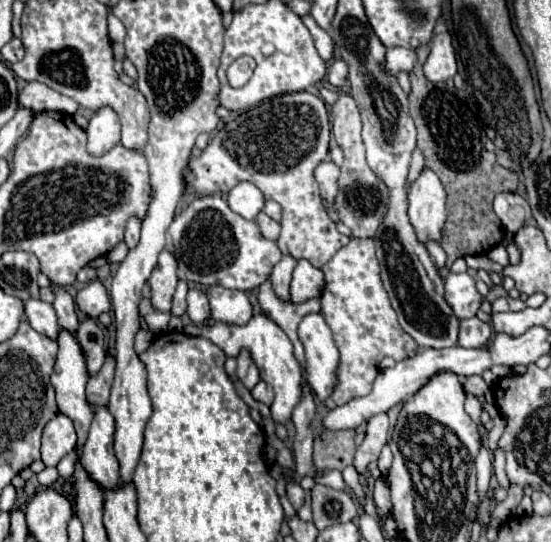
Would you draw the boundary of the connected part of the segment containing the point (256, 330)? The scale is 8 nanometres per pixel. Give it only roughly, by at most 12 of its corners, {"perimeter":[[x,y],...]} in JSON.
{"perimeter":[[267,315],[247,325],[189,324],[229,357],[245,347],[275,391],[271,417],[289,423],[303,369],[289,337]]}

